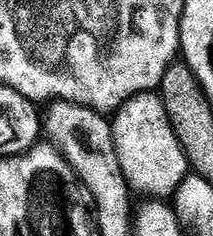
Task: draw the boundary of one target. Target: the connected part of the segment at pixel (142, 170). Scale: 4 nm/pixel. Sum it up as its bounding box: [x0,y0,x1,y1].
[111,92,189,195]

